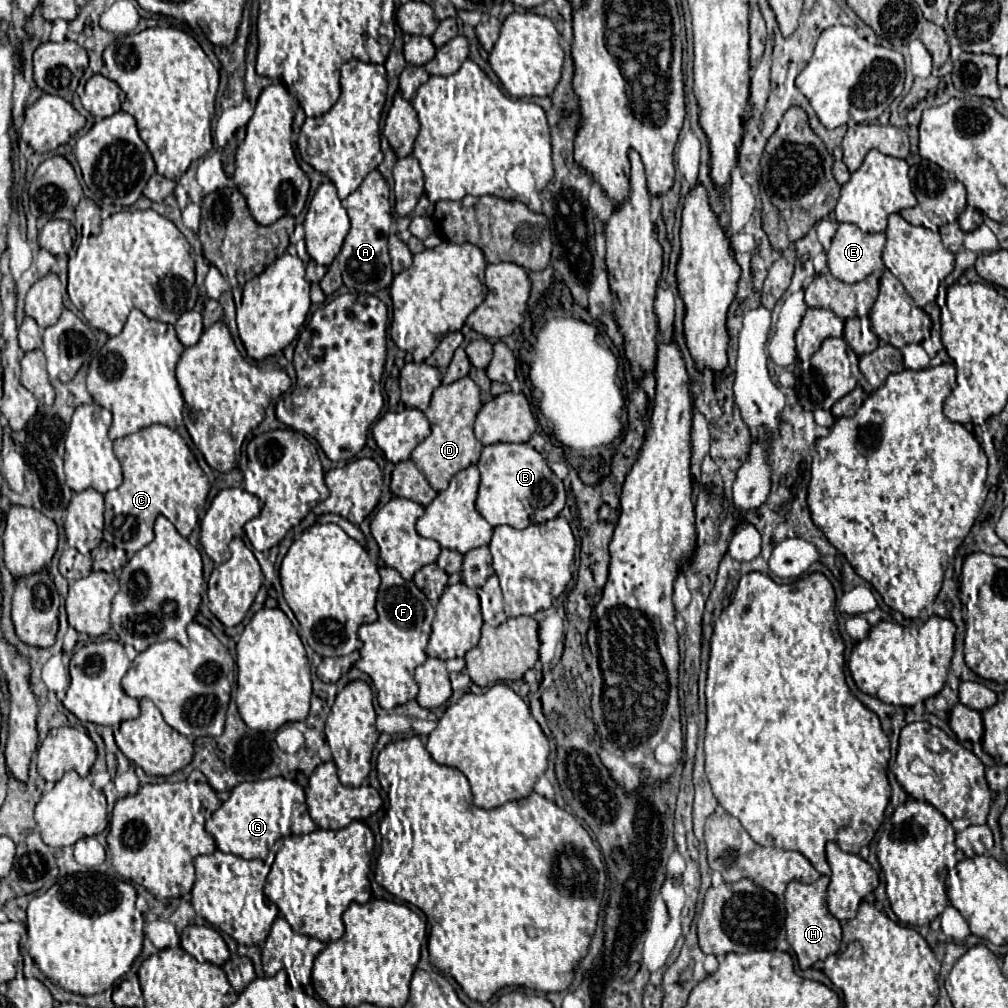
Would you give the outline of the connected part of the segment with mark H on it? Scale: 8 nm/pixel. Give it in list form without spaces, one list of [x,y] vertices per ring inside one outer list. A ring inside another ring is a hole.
[[[820,876],[814,884],[802,884],[802,882],[790,882],[784,894],[784,904],[786,904],[786,934],[788,934],[788,944],[792,946],[800,970],[812,968],[816,962],[826,960],[826,956],[836,954],[842,944],[842,930],[840,922],[828,912],[826,908],[826,888],[828,888],[828,878]]]

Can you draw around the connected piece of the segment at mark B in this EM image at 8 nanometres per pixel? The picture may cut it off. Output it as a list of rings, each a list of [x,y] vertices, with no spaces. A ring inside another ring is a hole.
[[[496,442],[484,446],[478,460],[478,470],[482,480],[476,510],[492,526],[508,524],[512,528],[526,528],[530,524],[540,524],[556,518],[564,508],[566,490],[562,480],[548,468],[544,456],[540,456],[540,452],[536,452],[528,442]]]

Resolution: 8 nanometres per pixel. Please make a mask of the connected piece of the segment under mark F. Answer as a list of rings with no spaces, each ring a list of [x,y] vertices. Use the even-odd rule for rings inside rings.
[[[380,568],[380,576],[382,584],[376,600],[378,620],[360,626],[358,636],[364,646],[360,650],[360,660],[354,666],[372,678],[378,694],[378,704],[384,710],[392,710],[414,700],[418,694],[412,672],[426,660],[424,650],[430,638],[434,608],[414,582],[406,582],[396,570]]]

